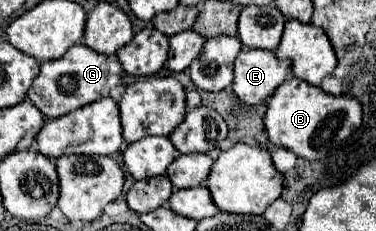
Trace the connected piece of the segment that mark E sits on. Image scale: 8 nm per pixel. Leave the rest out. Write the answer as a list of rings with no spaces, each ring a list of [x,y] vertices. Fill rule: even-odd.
[[[243,48],[235,60],[233,92],[245,104],[267,102],[291,72],[291,60],[279,60],[275,52]]]

